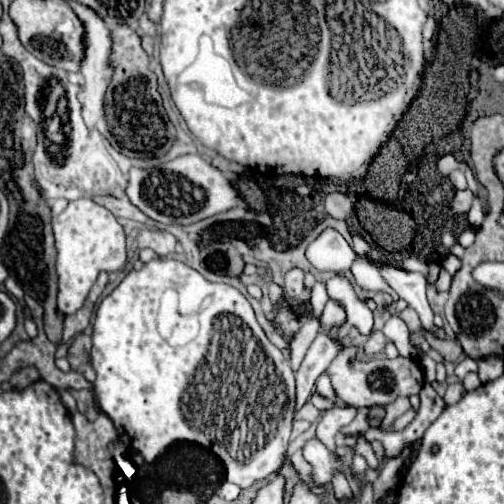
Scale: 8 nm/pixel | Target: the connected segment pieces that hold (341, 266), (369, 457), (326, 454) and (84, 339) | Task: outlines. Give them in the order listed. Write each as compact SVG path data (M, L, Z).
M325 228L305 252L307 260L321 272L335 272L343 274L351 268L357 258L357 252L349 246L349 242L335 230Z
M359 438L359 440L357 440L357 448L355 448L355 452L363 454L363 456L365 456L365 460L367 460L367 464L369 464L371 468L375 468L375 466L379 464L379 460L375 458L375 454L373 454L373 450L371 450L371 444L369 444L369 442L365 442L363 438Z
M317 438L309 440L303 446L303 456L313 466L313 482L315 484L327 484L335 470L343 470L341 458L333 456Z
M77 334L71 348L69 348L69 362L73 366L73 370L81 372L85 378L93 378L93 368L91 368L91 358L89 358L89 350L91 350L91 340L87 334Z

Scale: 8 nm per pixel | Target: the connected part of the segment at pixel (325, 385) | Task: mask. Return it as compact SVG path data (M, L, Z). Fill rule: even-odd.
M321 374L321 376L319 376L319 380L317 380L315 388L317 388L317 394L321 394L323 398L327 398L327 400L331 400L331 402L337 402L335 390L333 390L333 386L331 386L331 382L329 382L329 376L327 376L327 374Z

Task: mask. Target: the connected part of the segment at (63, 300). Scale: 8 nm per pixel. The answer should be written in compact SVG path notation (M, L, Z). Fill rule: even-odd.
M79 198L69 202L69 206L61 214L53 216L53 234L59 276L57 306L63 314L73 314L83 306L99 272L117 272L125 266L125 230L107 208L95 204L89 198Z

